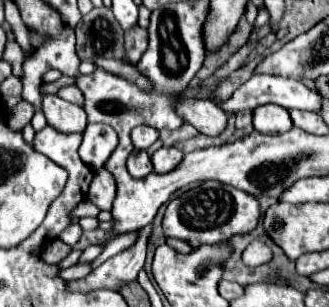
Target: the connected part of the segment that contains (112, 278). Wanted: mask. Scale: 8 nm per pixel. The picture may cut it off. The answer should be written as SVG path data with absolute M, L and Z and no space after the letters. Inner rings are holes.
M145 226L135 246L109 258L99 268L95 268L87 278L75 280L75 286L79 290L87 290L87 286L107 286L113 290L121 290L123 284L135 282L139 270L145 264L145 246L147 246L149 234L151 234L151 226Z

